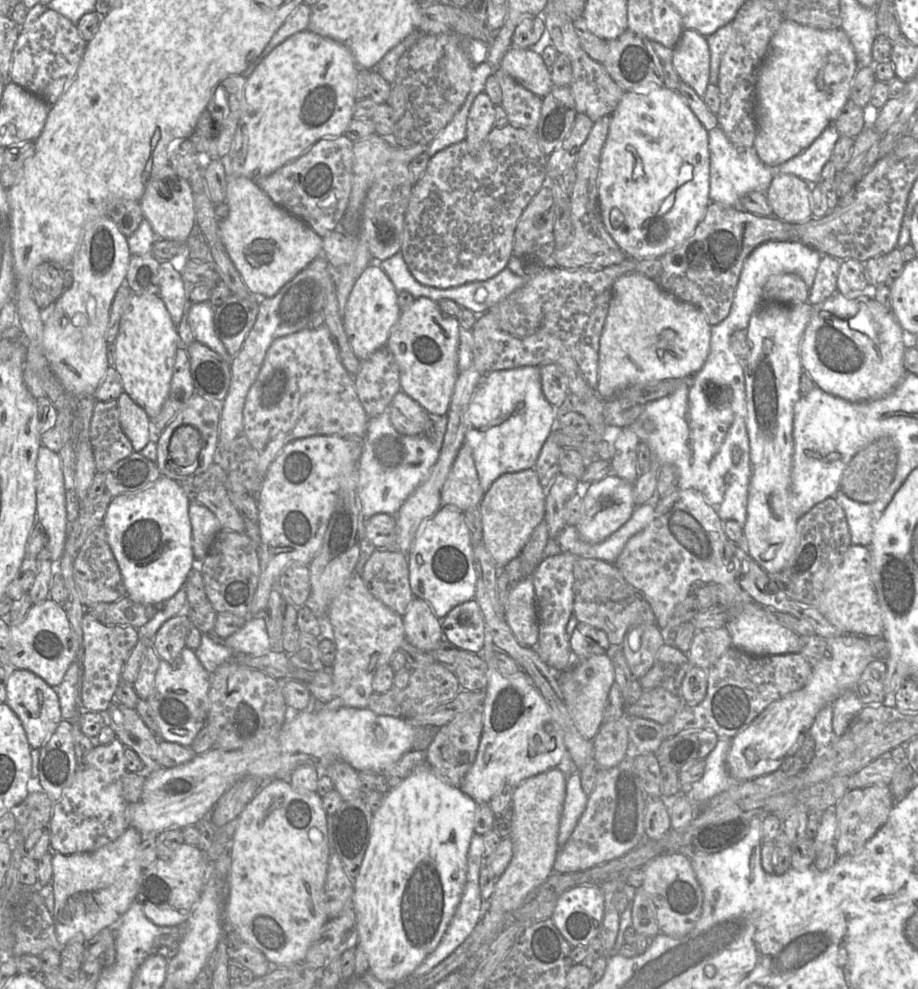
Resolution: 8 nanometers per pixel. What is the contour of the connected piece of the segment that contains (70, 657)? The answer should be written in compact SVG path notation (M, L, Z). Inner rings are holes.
M48 598L33 604L26 618L19 624L10 624L10 668L29 670L51 687L61 684L70 664L76 660L78 640L63 607Z

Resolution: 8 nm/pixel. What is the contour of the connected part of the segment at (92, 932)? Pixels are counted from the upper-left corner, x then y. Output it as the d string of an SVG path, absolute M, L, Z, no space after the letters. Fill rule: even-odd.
M128 827L126 831L116 840L102 846L101 848L86 853L76 853L71 855L62 855L58 852L54 852L52 856L52 867L53 867L53 877L52 877L52 885L54 888L54 898L55 898L55 906L54 913L52 915L54 919L55 932L58 941L62 945L66 945L75 935L78 933L83 934L86 941L94 938L100 931L110 927L112 924L117 922L130 908L131 904L137 900L137 894L140 886L141 876L143 869L141 868L139 862L139 849L140 844L143 840L144 836L135 828Z

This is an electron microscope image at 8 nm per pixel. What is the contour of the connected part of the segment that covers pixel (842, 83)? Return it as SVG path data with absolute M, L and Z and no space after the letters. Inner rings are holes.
M784 20L771 38L756 71L754 100L757 133L754 148L759 159L765 165L775 167L807 149L827 126L834 124L850 99L851 84L857 70L853 46L841 28L823 31Z

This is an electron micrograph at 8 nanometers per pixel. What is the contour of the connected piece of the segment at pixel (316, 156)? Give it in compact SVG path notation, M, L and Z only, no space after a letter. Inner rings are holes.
M344 134L338 137L322 138L300 157L270 175L256 180L256 183L276 205L305 222L316 234L323 238L340 227L349 203L352 188L353 144ZM330 196L335 197L335 204L331 207L326 207L324 202Z

